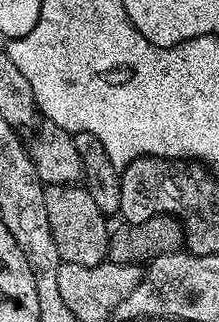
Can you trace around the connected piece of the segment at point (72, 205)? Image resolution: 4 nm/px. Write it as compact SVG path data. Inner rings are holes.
M80 184L50 185L45 190L45 206L47 207L47 223L51 223L51 239L55 239L55 251L59 251L62 262L79 263L79 267L95 267L109 256L109 234L106 214L99 211L95 199Z

